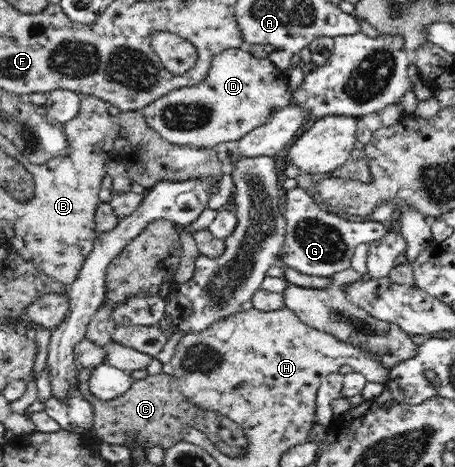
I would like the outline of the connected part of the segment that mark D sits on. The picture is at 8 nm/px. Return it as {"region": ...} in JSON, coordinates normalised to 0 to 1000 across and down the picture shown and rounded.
{"region":[[[505,101],[466,124],[457,161],[442,180],[367,199],[308,240],[316,246],[321,268],[341,278],[360,302],[426,319],[468,319],[484,306],[527,302],[532,291],[578,270],[609,238],[637,223],[642,193],[635,167],[622,150],[615,150],[589,120],[567,124],[545,105]]]}

